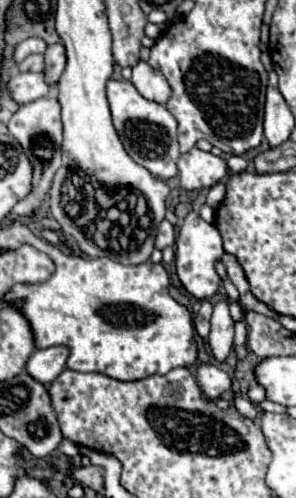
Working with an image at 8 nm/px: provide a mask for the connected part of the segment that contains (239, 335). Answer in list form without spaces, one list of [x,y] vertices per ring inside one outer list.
[[[239,319],[235,323],[235,345],[237,345],[237,357],[243,359],[247,353],[245,353],[245,321]]]

